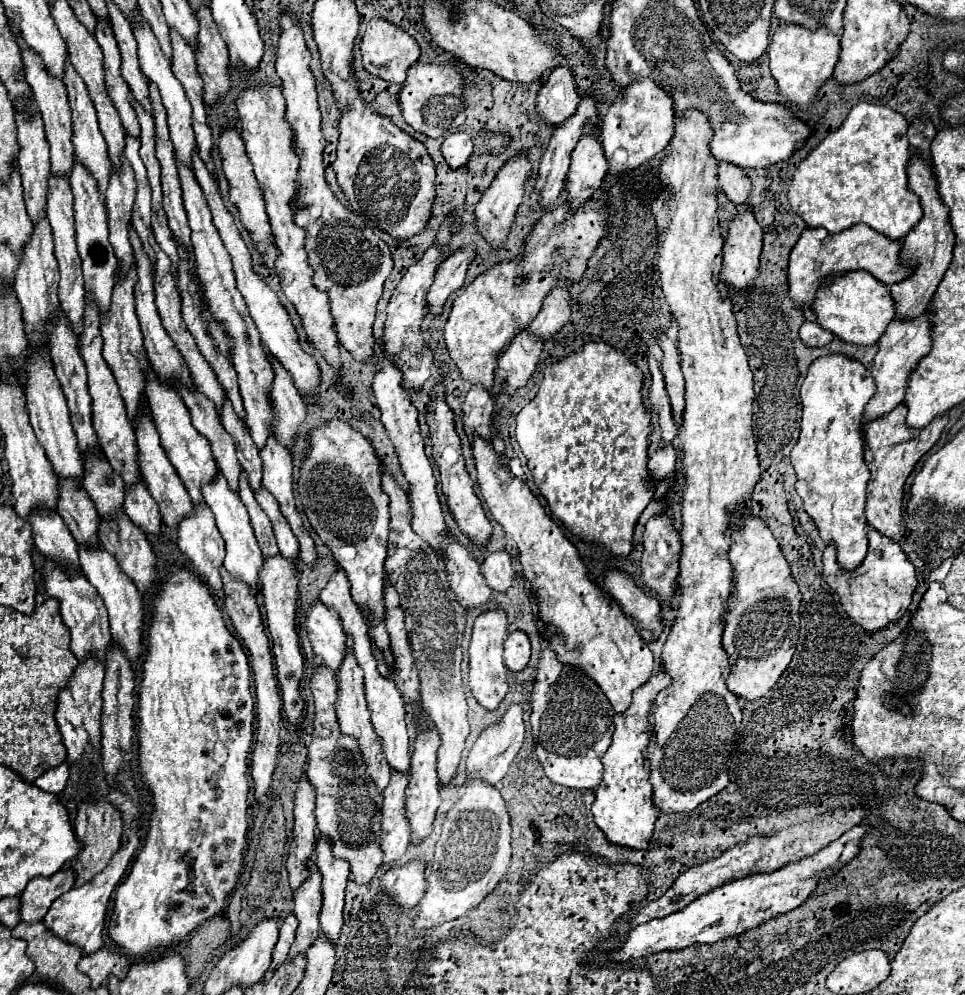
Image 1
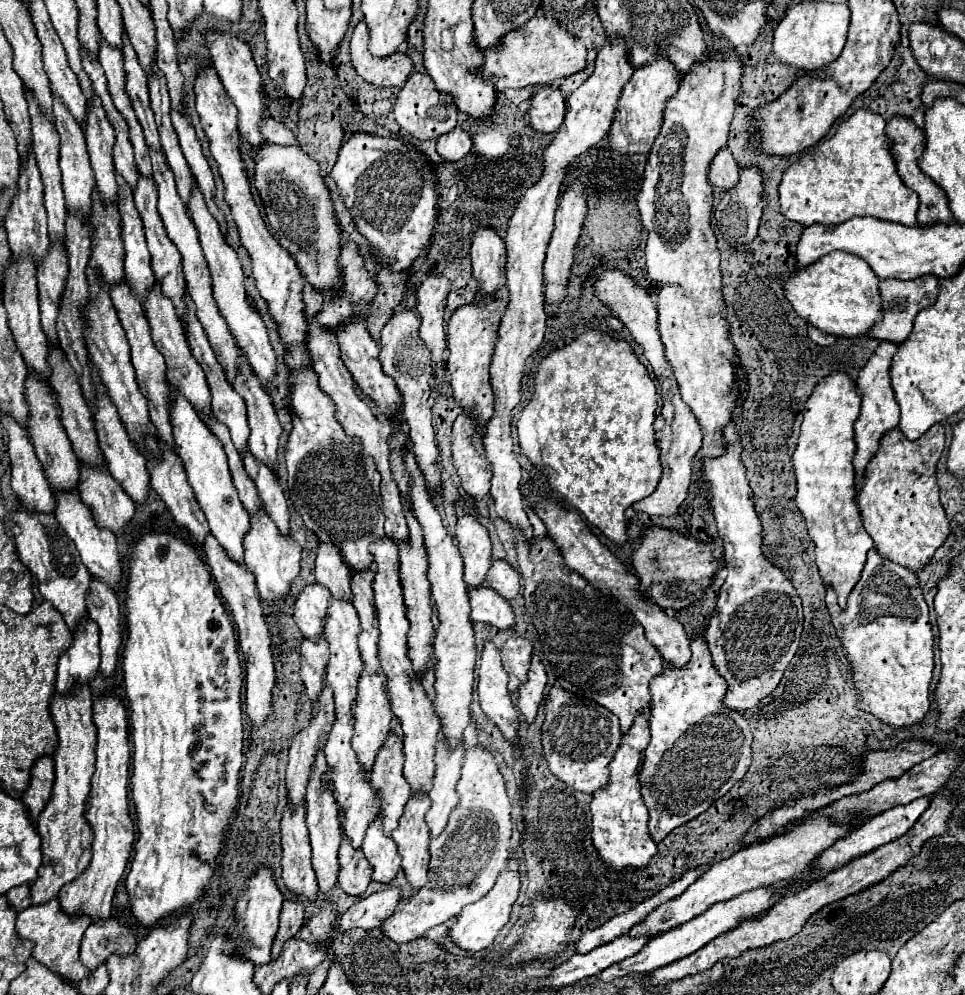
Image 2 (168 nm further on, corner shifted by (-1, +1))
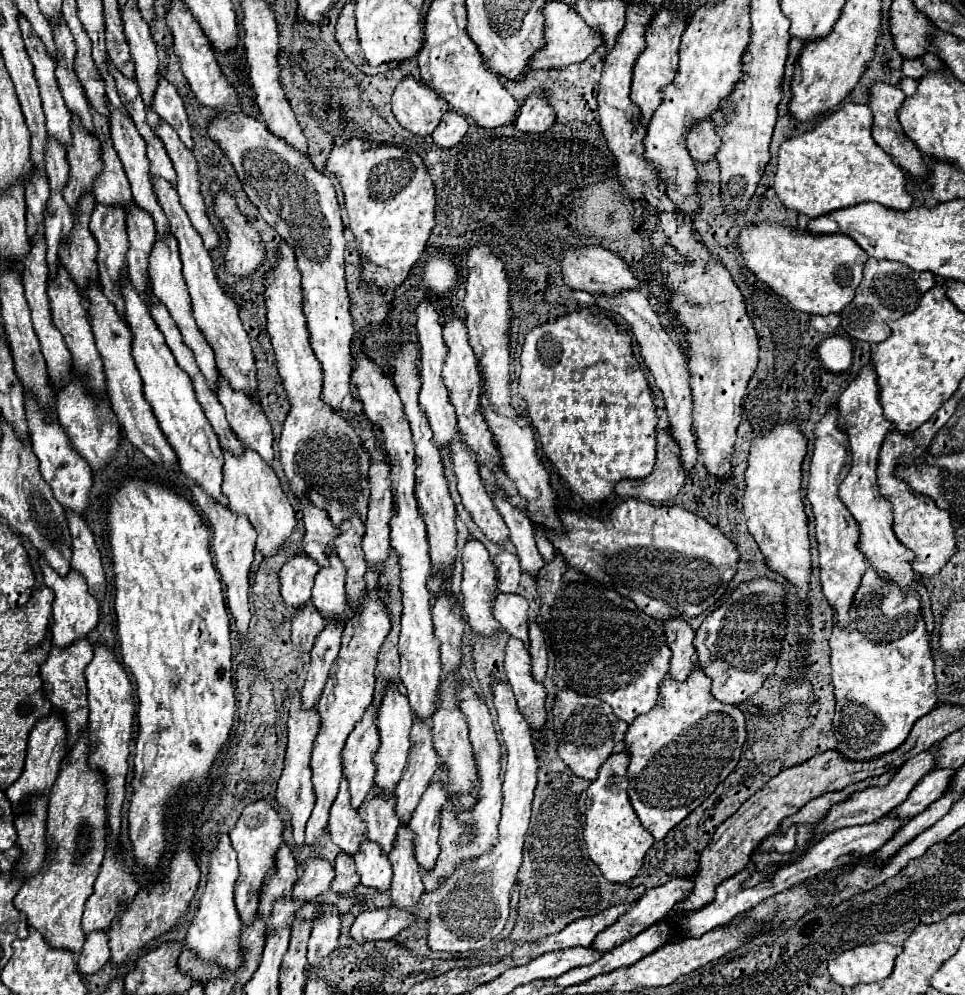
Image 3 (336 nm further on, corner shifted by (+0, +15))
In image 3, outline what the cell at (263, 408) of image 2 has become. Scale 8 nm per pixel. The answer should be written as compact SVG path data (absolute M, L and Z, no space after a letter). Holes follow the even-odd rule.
M151 175L151 185L153 185L153 193L155 193L161 209L165 211L165 215L169 219L171 233L179 241L179 255L181 255L181 263L183 263L183 281L185 281L187 293L191 297L193 317L195 317L197 325L201 327L207 343L213 347L217 365L223 371L223 375L231 381L231 387L243 389L245 393L251 393L251 397L253 397L257 393L255 359L253 359L253 351L249 345L249 337L247 337L247 333L241 325L241 319L237 315L237 305L219 287L215 273L213 273L211 255L205 249L199 233L195 233L191 221L187 221L187 213L183 213L183 207L179 205L179 197L175 193L175 187L169 181L165 181L161 177L153 177L153 175Z

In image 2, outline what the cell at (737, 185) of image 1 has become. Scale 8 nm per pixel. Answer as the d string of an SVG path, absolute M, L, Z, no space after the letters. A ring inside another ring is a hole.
M722 147L716 153L716 159L712 159L712 167L710 167L710 185L712 187L720 187L720 189L732 189L736 187L736 181L740 179L740 167L734 161L732 153L728 147Z

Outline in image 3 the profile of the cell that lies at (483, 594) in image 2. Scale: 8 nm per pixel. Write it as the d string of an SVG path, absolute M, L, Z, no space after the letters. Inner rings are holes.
M499 593L493 601L493 615L501 623L503 631L507 631L511 637L517 637L529 645L527 635L527 599L521 595L505 595Z

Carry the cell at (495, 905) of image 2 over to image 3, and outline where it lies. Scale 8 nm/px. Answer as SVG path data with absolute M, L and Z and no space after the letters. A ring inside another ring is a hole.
M495 683L493 685L495 695L495 707L497 707L497 723L501 727L501 735L507 747L507 771L503 779L503 809L501 809L501 821L499 821L499 837L493 847L493 851L483 853L481 857L473 857L463 861L451 877L439 881L439 887L433 891L425 891L421 895L421 905L425 911L429 911L429 927L427 927L427 945L431 951L447 951L447 953L465 953L465 951L479 951L485 945L489 945L505 927L509 917L509 891L515 885L517 871L523 861L523 837L527 833L529 817L531 817L531 801L533 791L537 785L537 757L535 747L531 739L531 729L523 715L517 711L515 695L511 693L511 687L507 683Z

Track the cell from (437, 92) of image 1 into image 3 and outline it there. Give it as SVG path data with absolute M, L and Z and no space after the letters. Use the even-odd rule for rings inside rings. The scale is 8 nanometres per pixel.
M405 77L397 85L391 97L391 105L399 125L421 137L431 135L439 125L443 113L451 109L441 97L437 97L433 89L413 77Z

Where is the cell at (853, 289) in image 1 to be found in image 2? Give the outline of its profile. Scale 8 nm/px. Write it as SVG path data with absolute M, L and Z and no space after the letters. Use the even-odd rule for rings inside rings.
M836 251L790 275L784 281L784 289L794 311L800 313L800 317L810 325L836 337L858 337L866 335L876 323L882 321L878 283L880 279L876 279L876 273L862 257Z

